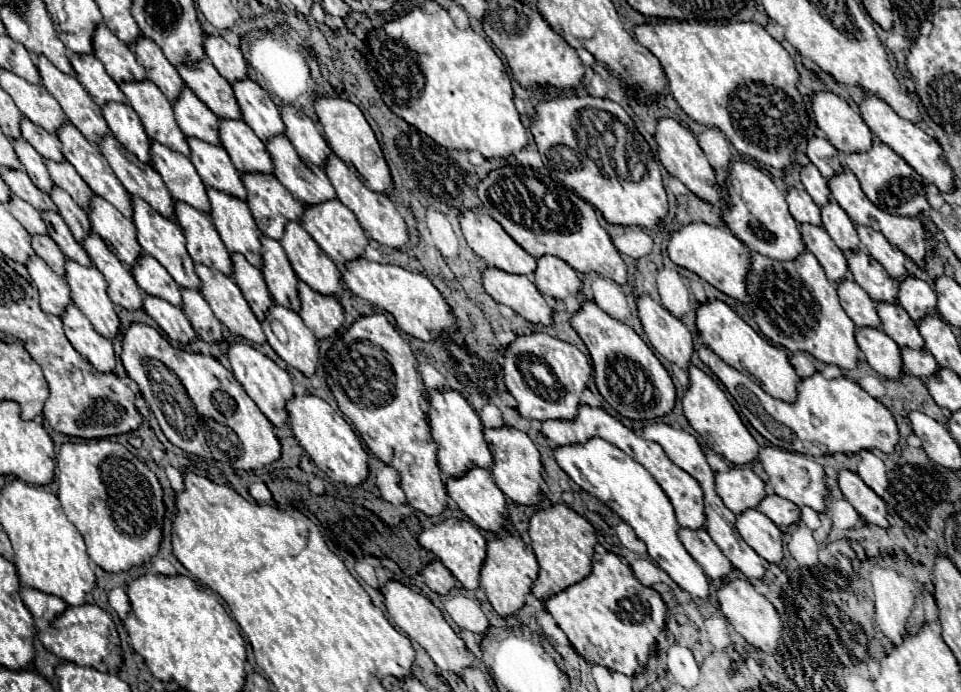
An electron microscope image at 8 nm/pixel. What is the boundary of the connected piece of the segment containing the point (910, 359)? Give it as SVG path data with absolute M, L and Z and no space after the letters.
M901 348L903 356L903 366L909 374L917 378L929 378L939 372L939 364L933 358L931 352L927 350L911 350L911 348Z

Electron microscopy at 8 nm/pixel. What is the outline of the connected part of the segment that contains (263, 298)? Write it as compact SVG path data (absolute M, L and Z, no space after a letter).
M231 254L231 260L233 260L233 280L241 288L243 296L249 302L257 320L265 322L267 312L275 302L273 302L271 292L267 290L261 270L253 268L241 254Z

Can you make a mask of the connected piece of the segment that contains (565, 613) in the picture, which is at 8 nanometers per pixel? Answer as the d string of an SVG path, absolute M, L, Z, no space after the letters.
M613 552L595 554L593 572L585 580L549 598L545 606L587 662L607 666L627 676L635 676L639 668L647 666L651 648L657 646L667 620L667 606L661 594L643 586L633 576L631 566Z

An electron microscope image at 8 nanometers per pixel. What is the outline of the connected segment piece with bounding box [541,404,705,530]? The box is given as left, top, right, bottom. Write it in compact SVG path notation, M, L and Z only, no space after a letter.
M581 404L577 420L573 420L573 424L565 422L565 420L547 420L541 422L541 432L555 444L555 446L573 446L573 444L585 444L591 438L603 438L607 442L611 442L613 446L621 448L625 454L629 454L635 462L639 462L645 470L649 470L653 474L653 478L657 480L657 484L663 488L663 492L669 496L675 514L677 514L677 522L683 528L691 528L691 530L701 530L705 528L705 510L703 510L703 490L699 486L699 482L687 474L685 470L681 470L679 466L675 466L667 454L663 452L663 448L655 442L643 440L641 436L637 436L633 430L625 428L617 418L609 416L603 408L591 408Z

